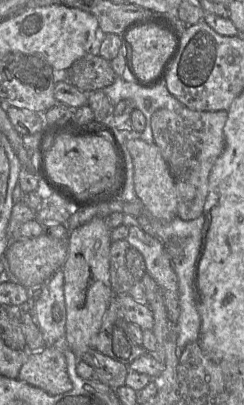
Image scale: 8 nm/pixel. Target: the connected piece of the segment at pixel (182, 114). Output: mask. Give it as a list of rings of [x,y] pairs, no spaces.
[[[186,106],[170,110],[160,108],[151,117],[151,128],[154,143],[160,148],[174,177],[177,190],[177,216],[183,220],[194,220],[202,215],[209,190],[210,173],[225,149],[224,126],[227,111],[197,111]]]

